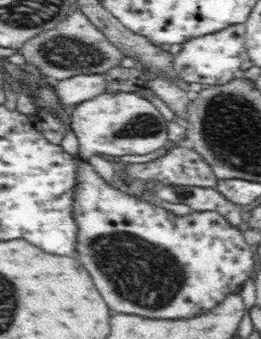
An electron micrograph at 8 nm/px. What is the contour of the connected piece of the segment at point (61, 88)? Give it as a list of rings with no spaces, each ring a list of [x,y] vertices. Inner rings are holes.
[[[83,74],[55,82],[54,89],[64,105],[75,107],[85,100],[107,92],[107,84],[104,74]]]

